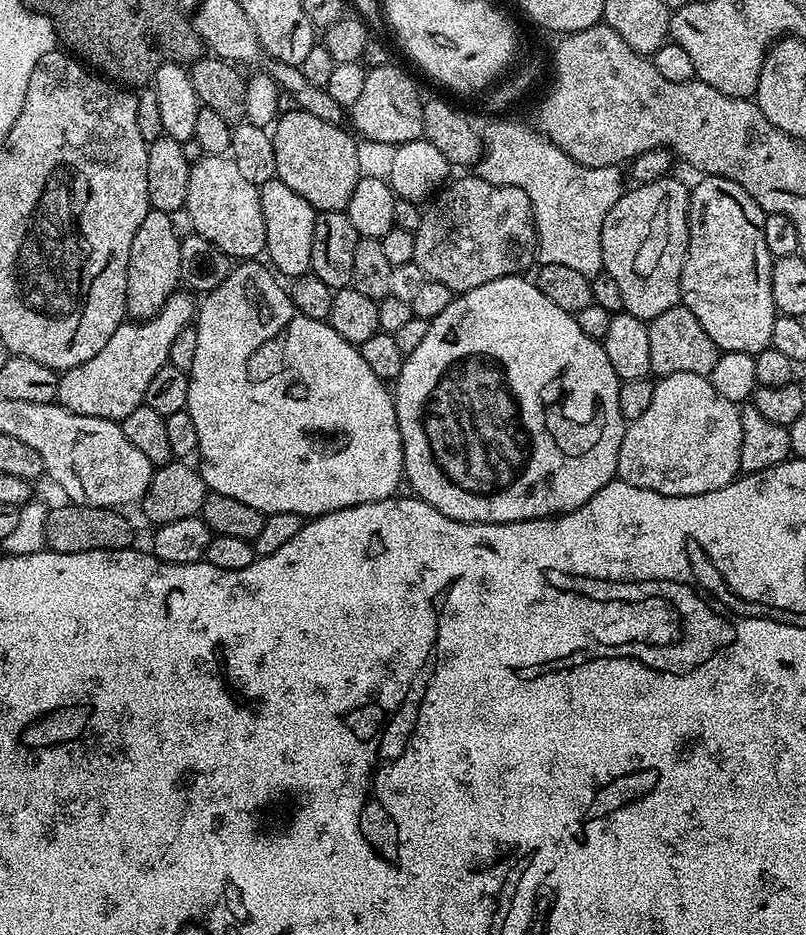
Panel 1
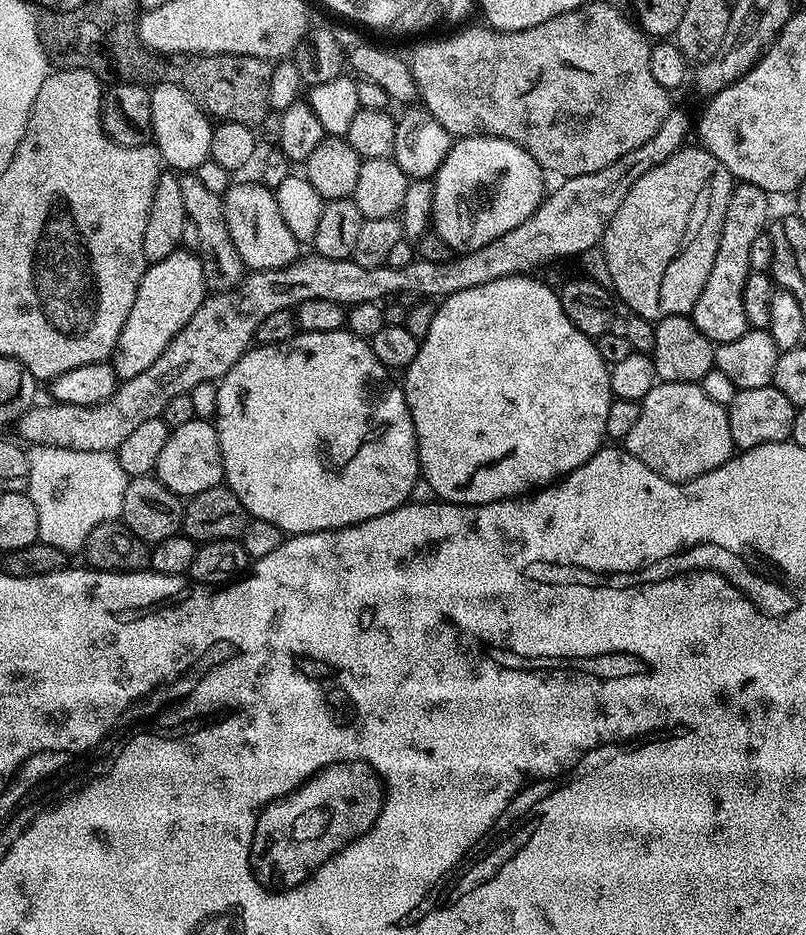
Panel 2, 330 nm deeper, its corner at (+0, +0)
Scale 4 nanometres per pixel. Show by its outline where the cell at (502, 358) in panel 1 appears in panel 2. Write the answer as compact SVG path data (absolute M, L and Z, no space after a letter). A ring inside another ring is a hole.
M532 274L507 276L486 282L486 286L470 286L470 290L458 290L458 294L443 297L436 304L430 334L419 341L417 356L403 369L402 387L416 435L420 474L422 479L430 482L430 486L434 486L434 494L441 501L449 504L489 504L519 498L567 476L585 464L605 443L606 413L614 399L610 386L610 366L602 362L602 354L598 354L595 339L582 334L582 330L578 330L578 326L566 318L566 310L562 310L557 289L536 278Z

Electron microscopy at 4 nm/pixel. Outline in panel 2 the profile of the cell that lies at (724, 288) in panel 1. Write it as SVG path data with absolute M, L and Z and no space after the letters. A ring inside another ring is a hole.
M737 183L730 194L718 254L714 254L714 266L710 266L710 278L706 278L706 286L702 286L702 294L698 294L698 302L690 313L690 319L713 345L734 342L734 338L742 338L742 334L748 332L746 310L743 309L743 286L750 273L750 246L754 238L764 234L770 224L768 200L769 193L753 184Z

